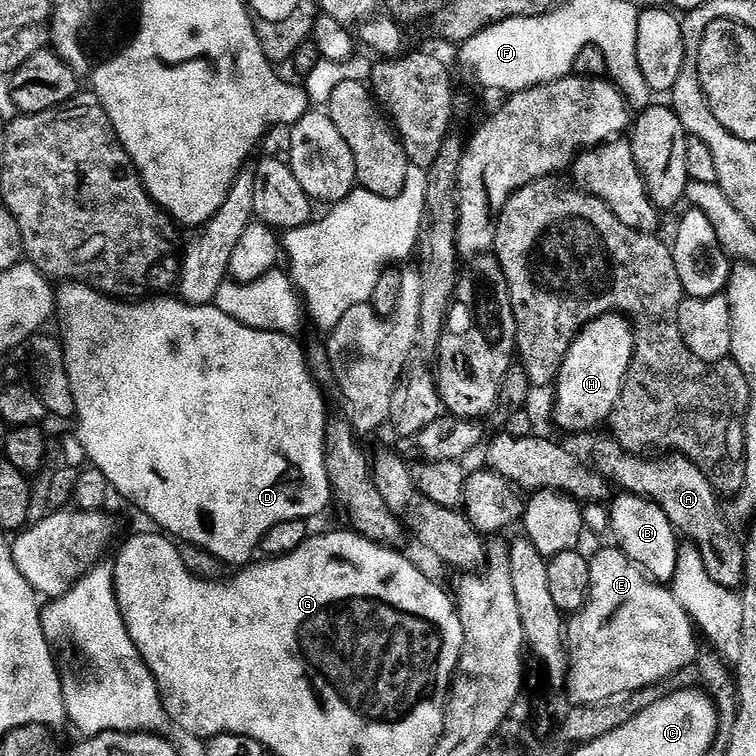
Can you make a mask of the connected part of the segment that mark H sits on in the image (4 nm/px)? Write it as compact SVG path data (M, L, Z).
M619 314L599 316L580 331L569 343L568 355L559 365L560 381L554 387L554 424L559 431L561 428L564 432L592 432L614 416L635 350L631 323Z

